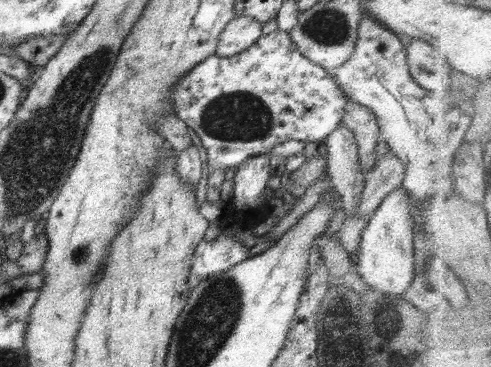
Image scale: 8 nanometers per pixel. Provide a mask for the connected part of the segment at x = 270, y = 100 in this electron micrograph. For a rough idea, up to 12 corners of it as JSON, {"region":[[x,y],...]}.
{"region":[[284,31],[171,89],[209,173],[311,147],[346,96]]}

